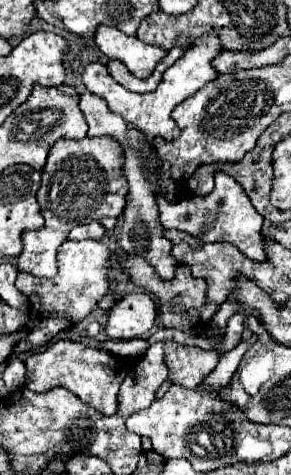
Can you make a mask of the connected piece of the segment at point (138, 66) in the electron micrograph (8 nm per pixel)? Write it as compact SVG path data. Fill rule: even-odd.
M106 25L98 27L96 45L106 57L122 61L136 77L148 77L166 55L164 49L146 44L138 37L128 37L116 27Z

